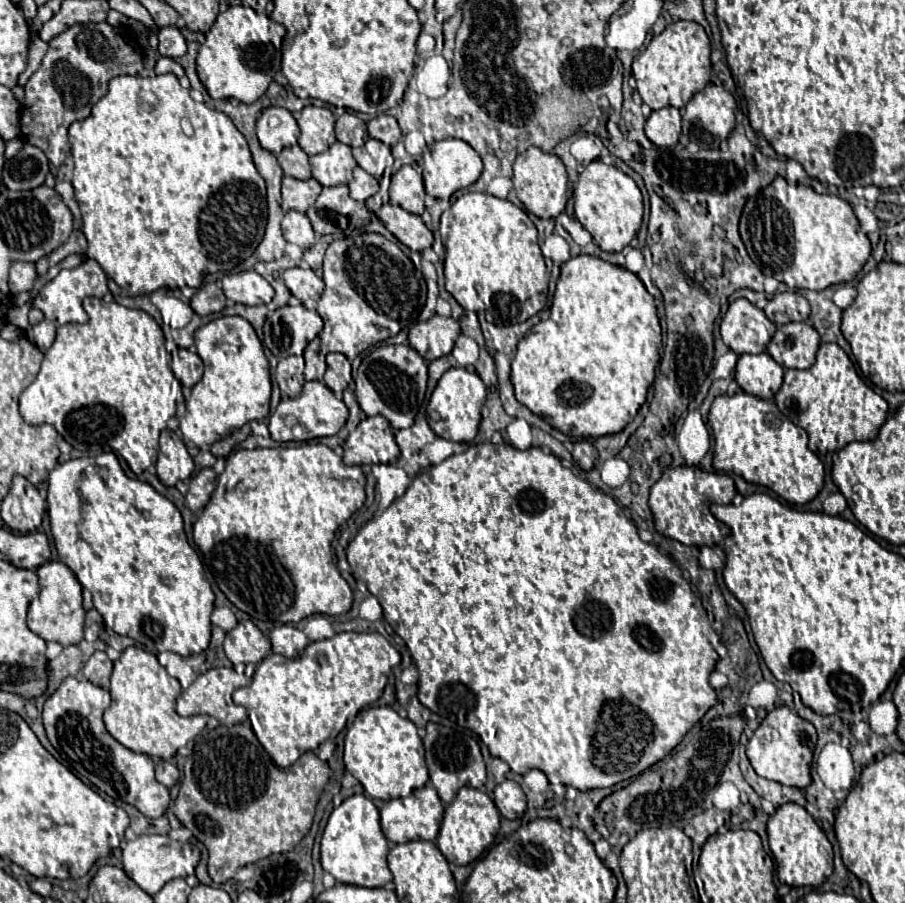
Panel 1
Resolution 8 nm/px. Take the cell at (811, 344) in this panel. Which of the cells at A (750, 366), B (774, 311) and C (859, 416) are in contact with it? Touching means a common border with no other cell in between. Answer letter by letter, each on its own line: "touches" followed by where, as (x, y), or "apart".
A: touches (775, 360)
B: touches (791, 321)
C: touches (811, 365)

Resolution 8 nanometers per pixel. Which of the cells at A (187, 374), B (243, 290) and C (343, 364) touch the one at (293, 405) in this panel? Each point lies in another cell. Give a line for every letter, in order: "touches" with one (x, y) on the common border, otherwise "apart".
A: apart
B: apart
C: touches (331, 390)

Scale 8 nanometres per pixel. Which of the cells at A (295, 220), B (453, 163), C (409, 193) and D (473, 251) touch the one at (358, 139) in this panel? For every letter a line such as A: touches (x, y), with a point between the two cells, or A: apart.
A: apart
B: apart
C: apart
D: apart

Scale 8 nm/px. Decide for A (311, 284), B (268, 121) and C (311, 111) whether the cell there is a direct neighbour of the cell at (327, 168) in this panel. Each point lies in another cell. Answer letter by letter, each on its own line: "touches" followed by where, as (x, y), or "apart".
A: apart
B: apart
C: touches (324, 150)

